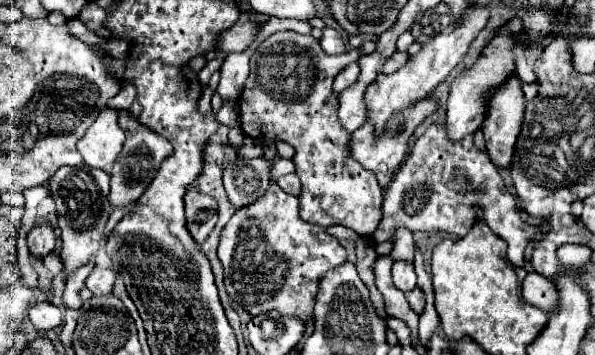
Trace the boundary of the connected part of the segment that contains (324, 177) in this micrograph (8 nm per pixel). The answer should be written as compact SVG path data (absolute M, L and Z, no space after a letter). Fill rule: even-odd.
M276 32L258 46L256 54L250 60L250 76L244 84L242 96L238 98L238 110L240 126L246 136L254 138L256 142L286 140L294 146L296 154L292 160L296 164L296 174L302 180L300 216L306 222L320 224L322 228L342 224L354 228L360 236L372 236L382 216L382 188L380 184L376 184L372 172L368 172L348 156L350 134L338 122L338 94L332 90L332 82L338 72L350 62L358 62L360 58L360 48L354 48L348 54L340 56L326 56L318 40L312 36L304 36L298 32Z

